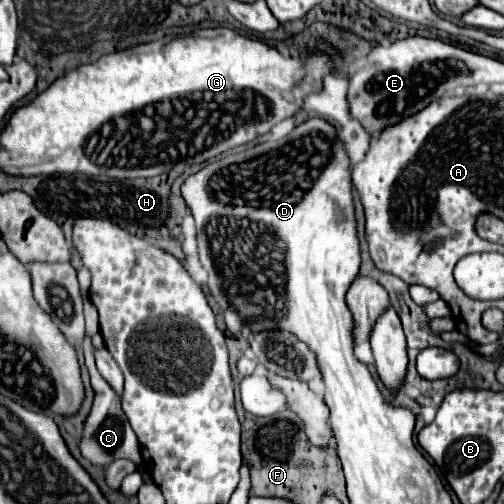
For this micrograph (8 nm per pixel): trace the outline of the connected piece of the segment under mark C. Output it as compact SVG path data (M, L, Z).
M85 340L83 342L83 352L85 352L85 364L89 368L89 376L91 376L91 386L93 386L93 392L95 392L95 400L93 400L93 406L91 406L91 412L85 420L85 428L83 428L83 434L81 434L81 440L79 440L79 452L85 460L89 460L93 466L109 466L113 460L119 460L119 458L125 458L125 460L131 460L135 466L141 466L141 454L139 454L139 444L137 444L137 436L135 432L131 430L131 424L121 408L121 398L111 392L109 384L101 378L101 374L97 372L95 368L95 356L93 356L93 350L91 350L91 342Z

